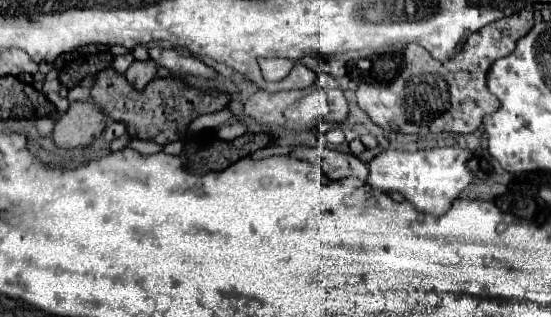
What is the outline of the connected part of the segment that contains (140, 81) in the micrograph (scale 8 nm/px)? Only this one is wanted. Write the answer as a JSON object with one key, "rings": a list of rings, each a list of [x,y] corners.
{"rings":[[[147,60],[147,62],[133,62],[129,66],[129,70],[125,72],[125,78],[127,82],[135,88],[135,90],[143,90],[147,86],[147,82],[151,82],[155,78],[155,62],[153,60]]]}

